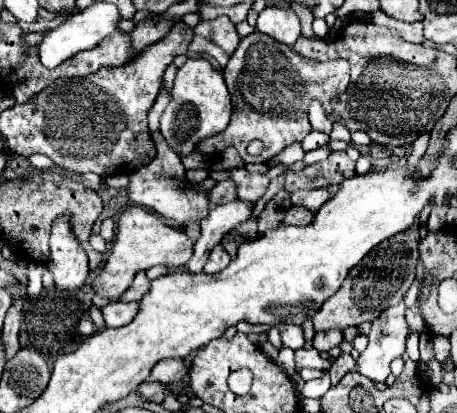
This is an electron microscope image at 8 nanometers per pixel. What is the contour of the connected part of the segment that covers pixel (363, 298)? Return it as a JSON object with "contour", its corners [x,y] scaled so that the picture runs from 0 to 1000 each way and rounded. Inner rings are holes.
{"contour":[[[917,521],[897,559],[862,569],[858,579],[845,579],[832,593],[823,593],[761,661],[761,676],[753,676],[735,714],[726,714],[687,763],[683,772],[687,797],[691,801],[718,801],[718,797],[753,801],[757,792],[783,792],[796,777],[818,777],[818,768],[836,748],[849,748],[858,734],[867,738],[884,719],[884,709],[893,705],[893,695],[902,690],[910,671],[910,627],[915,627],[915,584],[919,584],[915,552]]]}

